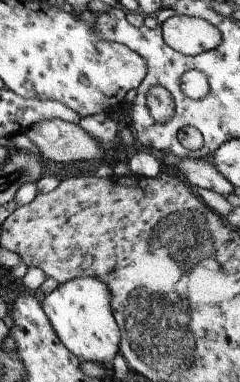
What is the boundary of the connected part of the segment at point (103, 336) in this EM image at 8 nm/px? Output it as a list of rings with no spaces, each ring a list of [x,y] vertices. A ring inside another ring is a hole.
[[[95,277],[74,278],[44,296],[43,308],[62,343],[81,361],[112,363],[119,352],[120,328],[115,320],[110,288]]]

